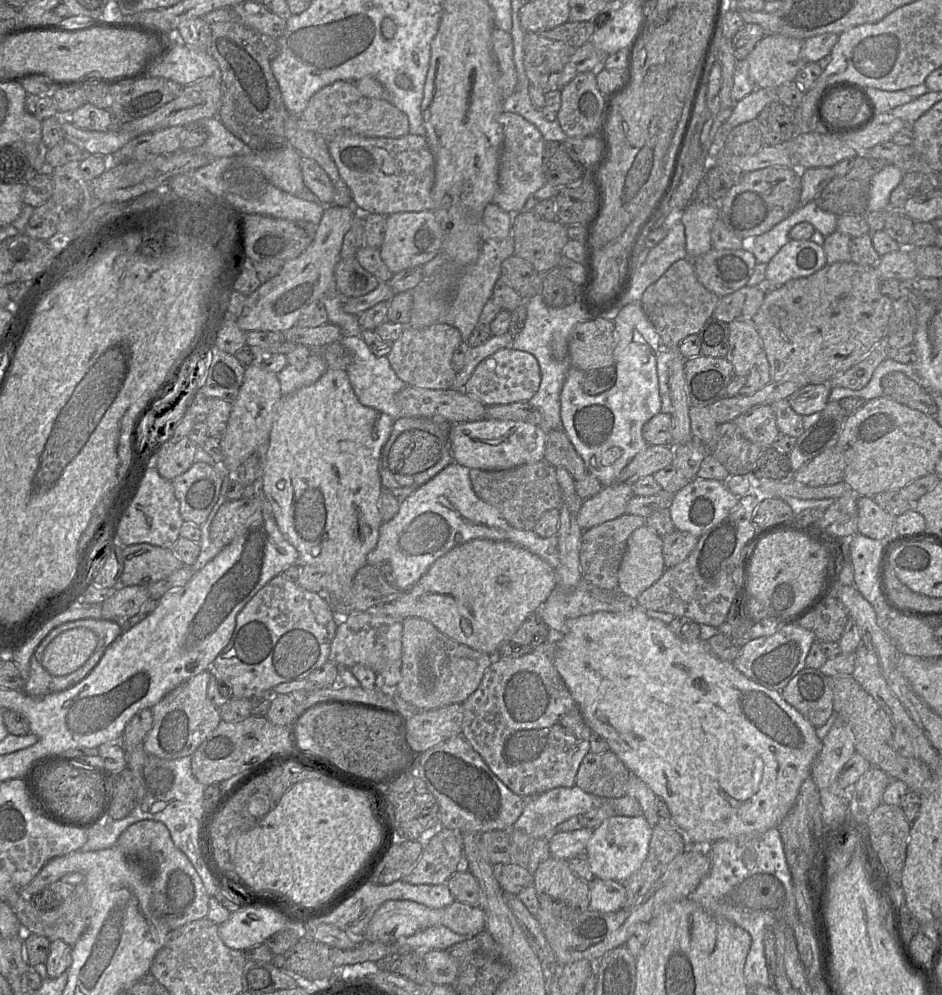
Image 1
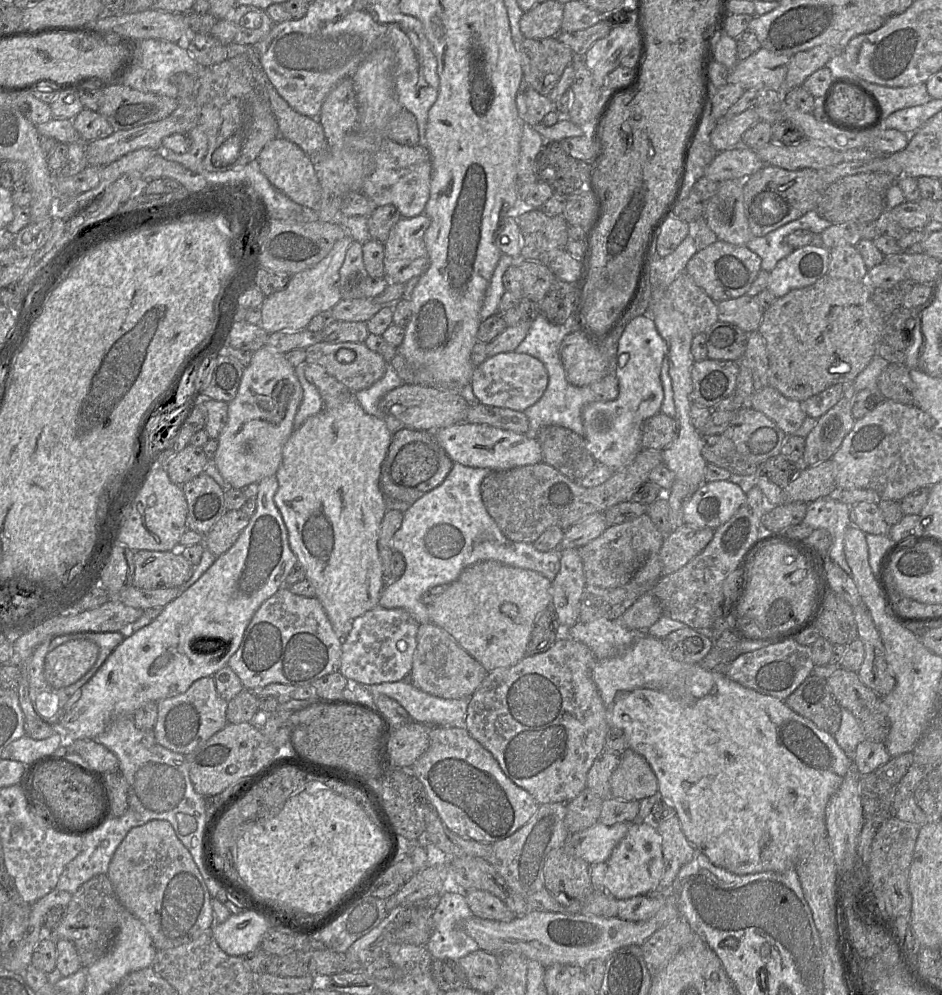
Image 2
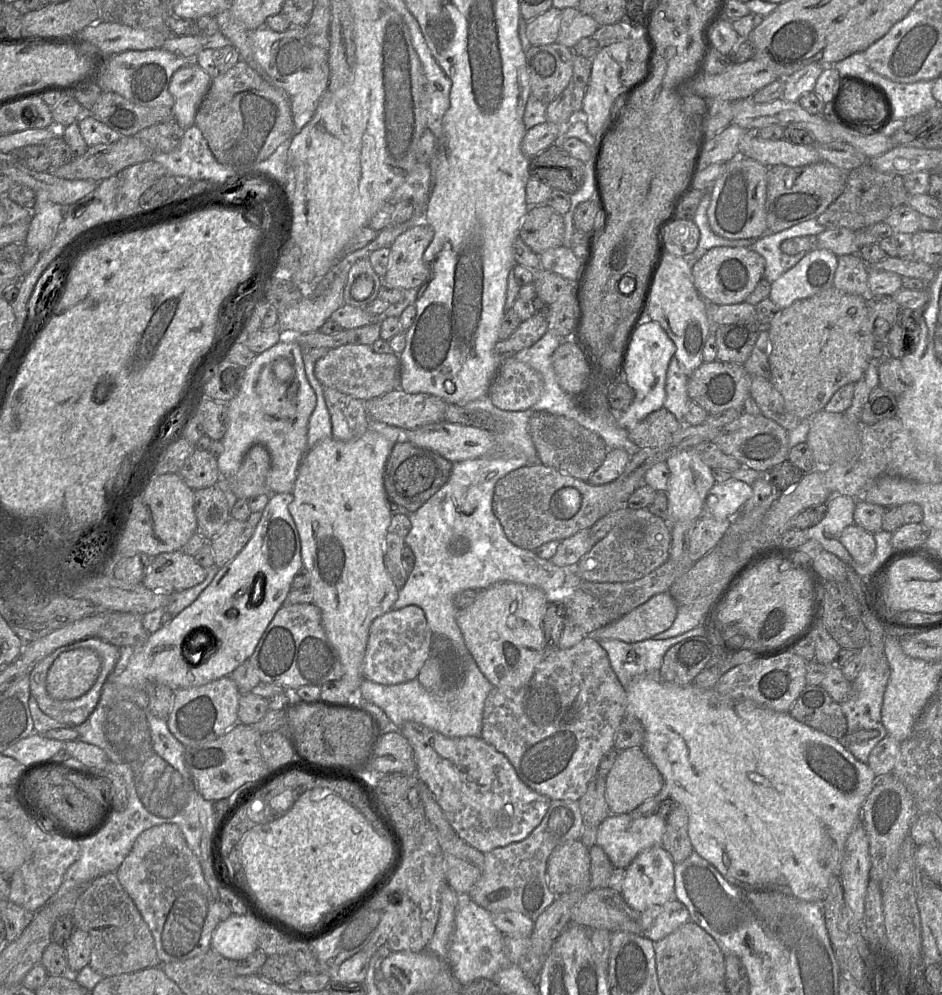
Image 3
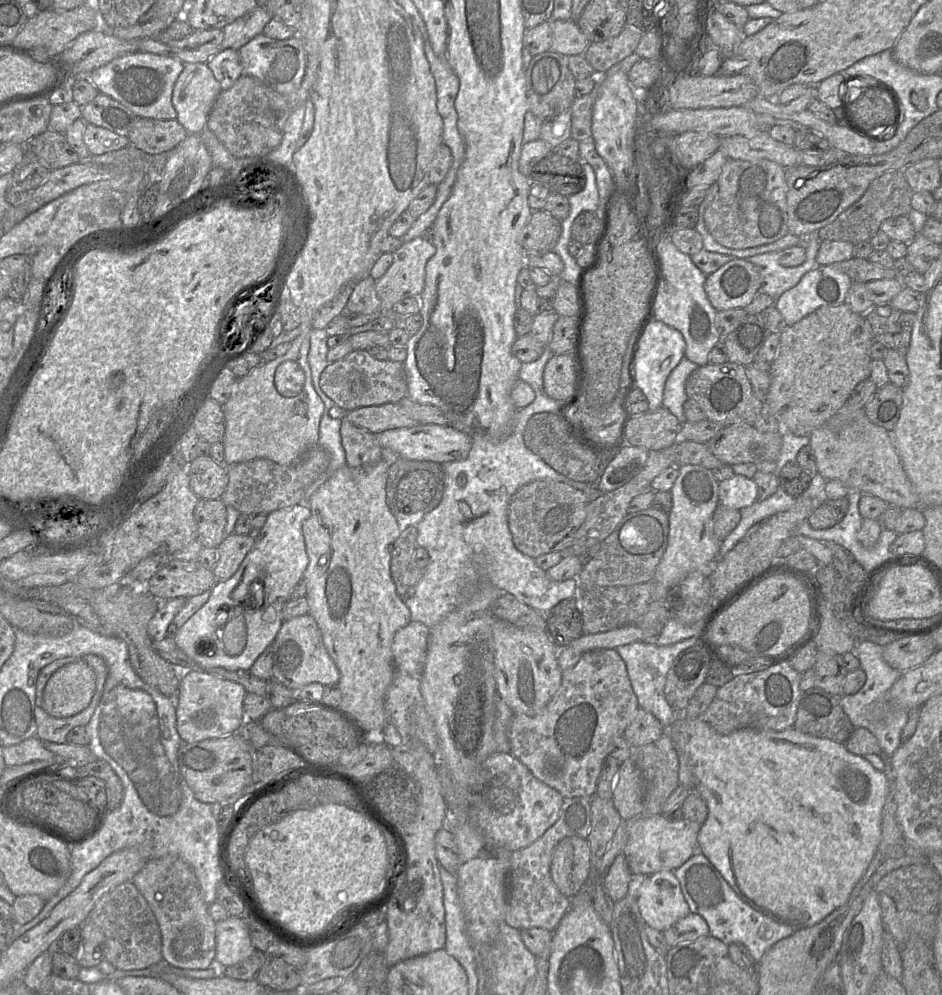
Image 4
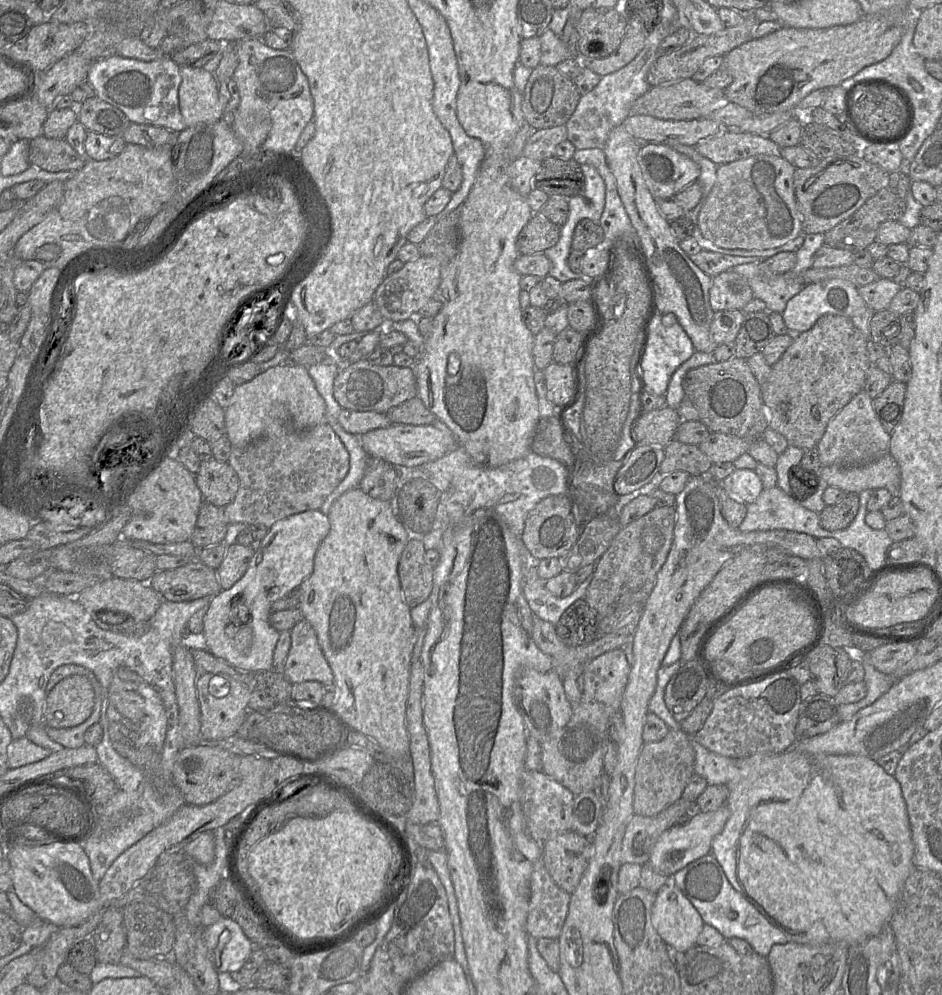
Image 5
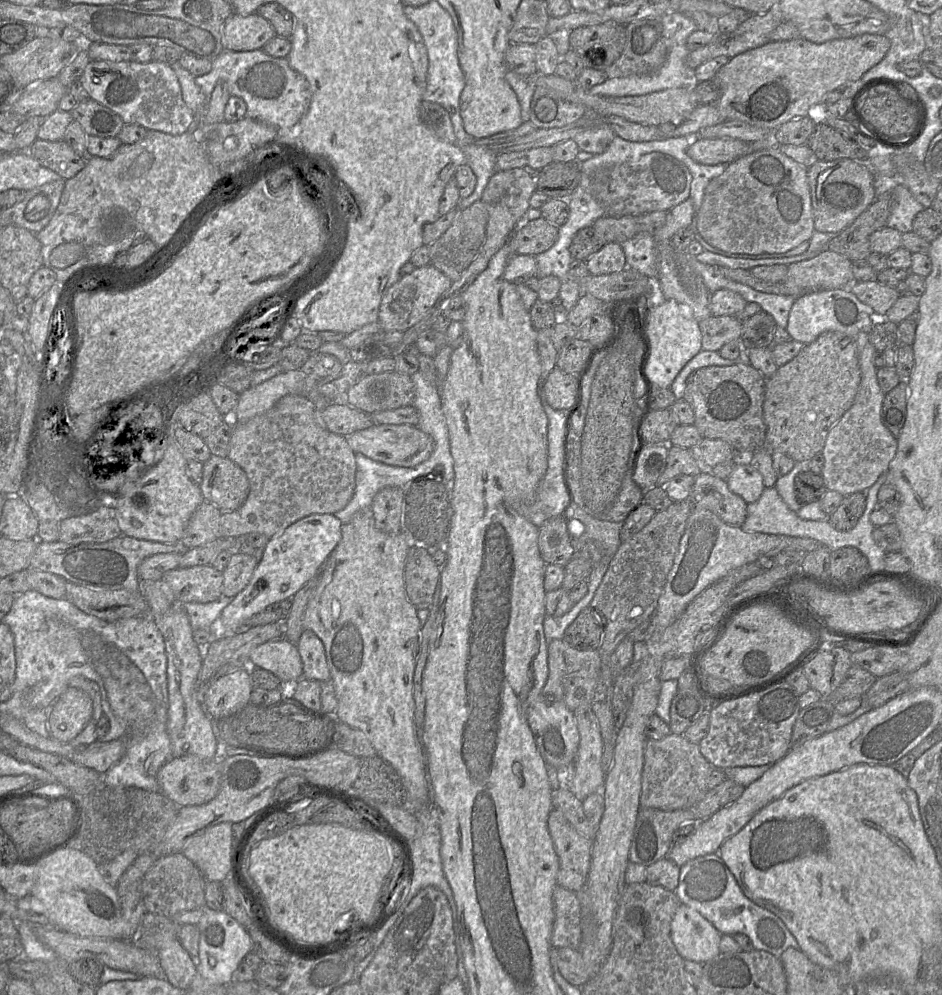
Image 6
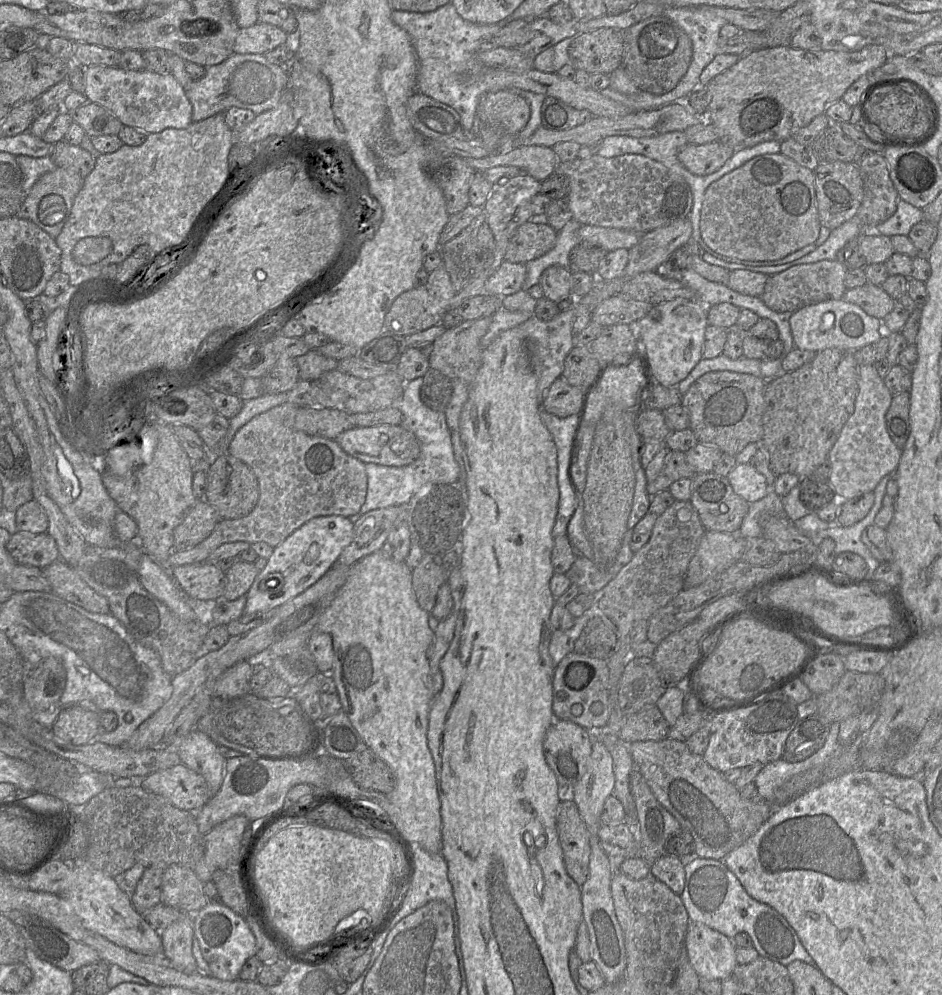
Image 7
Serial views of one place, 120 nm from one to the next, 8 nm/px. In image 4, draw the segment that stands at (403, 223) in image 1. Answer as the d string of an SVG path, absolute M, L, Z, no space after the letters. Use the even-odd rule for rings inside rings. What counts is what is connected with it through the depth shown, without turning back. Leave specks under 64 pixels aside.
M424 236L405 242L393 253L392 265L375 283L383 313L392 311L396 303L407 297L421 295L425 266L435 253L435 245Z

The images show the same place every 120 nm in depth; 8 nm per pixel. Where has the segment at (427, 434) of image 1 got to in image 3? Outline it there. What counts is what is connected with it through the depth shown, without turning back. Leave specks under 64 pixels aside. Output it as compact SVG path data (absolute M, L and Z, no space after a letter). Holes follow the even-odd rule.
M402 438L394 443L387 460L384 488L389 504L406 508L410 513L417 511L448 481L453 463L440 454L419 448Z

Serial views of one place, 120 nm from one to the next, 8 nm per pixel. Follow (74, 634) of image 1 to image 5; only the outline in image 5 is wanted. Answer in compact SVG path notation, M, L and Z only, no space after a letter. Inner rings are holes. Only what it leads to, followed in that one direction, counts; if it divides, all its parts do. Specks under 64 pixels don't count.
M73 675L58 682L47 694L43 723L52 728L71 728L92 714L95 692L90 681Z

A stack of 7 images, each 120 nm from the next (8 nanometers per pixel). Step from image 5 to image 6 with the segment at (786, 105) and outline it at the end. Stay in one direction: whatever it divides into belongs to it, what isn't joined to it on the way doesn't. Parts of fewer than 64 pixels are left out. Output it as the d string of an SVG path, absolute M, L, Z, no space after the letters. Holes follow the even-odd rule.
M869 33L823 43L811 42L802 37L787 41L769 41L763 46L730 58L729 62L720 68L711 79L720 88L720 97L715 105L726 120L738 120L774 131L792 119L807 116L810 107L823 104L827 93L847 82L860 79L885 57L890 45L886 35Z

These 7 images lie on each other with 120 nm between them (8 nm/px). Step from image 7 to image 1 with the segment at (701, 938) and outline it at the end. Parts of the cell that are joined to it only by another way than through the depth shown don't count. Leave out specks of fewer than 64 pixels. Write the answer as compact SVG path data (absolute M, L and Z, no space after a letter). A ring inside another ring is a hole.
M614 815L592 829L584 857L597 878L624 883L640 869L646 859L652 833L653 826L643 815L636 817Z

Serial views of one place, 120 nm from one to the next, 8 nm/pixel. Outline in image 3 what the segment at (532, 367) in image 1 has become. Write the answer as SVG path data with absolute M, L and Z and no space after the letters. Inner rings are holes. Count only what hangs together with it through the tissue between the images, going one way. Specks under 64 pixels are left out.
M511 357L502 362L487 397L501 410L525 411L537 403L543 388L540 373Z

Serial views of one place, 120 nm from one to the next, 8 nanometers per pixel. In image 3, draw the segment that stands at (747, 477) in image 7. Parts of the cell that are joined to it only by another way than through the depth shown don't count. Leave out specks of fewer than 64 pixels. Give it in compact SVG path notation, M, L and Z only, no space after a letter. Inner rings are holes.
M734 478L715 483L706 497L703 516L716 520L733 519L752 495L751 485Z

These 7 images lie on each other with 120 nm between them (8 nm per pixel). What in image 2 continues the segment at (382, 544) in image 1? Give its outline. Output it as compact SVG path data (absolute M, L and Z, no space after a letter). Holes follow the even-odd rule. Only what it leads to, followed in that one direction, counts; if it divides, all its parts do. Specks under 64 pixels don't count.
M454 463L445 480L412 504L404 513L399 530L392 538L392 550L403 555L406 568L403 575L387 584L379 606L401 608L419 624L429 624L426 606L429 591L455 581L461 572L478 562L496 561L504 565L536 571L551 582L560 568L558 549L542 552L533 543L508 539L489 515L482 501L480 484L491 471Z

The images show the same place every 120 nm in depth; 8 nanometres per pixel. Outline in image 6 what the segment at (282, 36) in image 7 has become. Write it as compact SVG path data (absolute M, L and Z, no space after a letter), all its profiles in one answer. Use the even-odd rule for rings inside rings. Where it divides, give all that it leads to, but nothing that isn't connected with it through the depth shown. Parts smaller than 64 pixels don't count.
M233 12L223 24L221 41L224 50L252 51L263 49L275 36L272 25L257 12L247 16Z

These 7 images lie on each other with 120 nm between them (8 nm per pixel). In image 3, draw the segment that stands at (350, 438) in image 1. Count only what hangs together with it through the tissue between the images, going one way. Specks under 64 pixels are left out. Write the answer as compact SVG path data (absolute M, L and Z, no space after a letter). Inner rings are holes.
M370 429L361 437L353 440L340 441L334 438L329 438L318 442L314 447L307 451L301 461L292 491L293 500L288 506L289 512L299 533L303 569L305 569L309 574L309 587L314 597L313 603L320 609L322 625L325 633L339 655L343 667L342 680L346 682L353 694L353 698L345 702L358 710L366 712L369 712L370 710L365 706L365 703L360 698L360 686L364 680L363 662L369 638L370 626L377 617L392 610L394 603L398 598L398 590L388 574L384 563L385 537L392 518L389 501L384 488L384 474L387 460L391 454L393 445L394 443L386 437Z

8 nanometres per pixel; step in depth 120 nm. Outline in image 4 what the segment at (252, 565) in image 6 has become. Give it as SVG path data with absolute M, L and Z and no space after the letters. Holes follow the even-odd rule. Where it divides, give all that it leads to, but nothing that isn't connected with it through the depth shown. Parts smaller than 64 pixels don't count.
M232 533L226 535L217 547L219 555L218 562L212 570L217 581L224 581L231 578L254 544L254 533L248 535Z

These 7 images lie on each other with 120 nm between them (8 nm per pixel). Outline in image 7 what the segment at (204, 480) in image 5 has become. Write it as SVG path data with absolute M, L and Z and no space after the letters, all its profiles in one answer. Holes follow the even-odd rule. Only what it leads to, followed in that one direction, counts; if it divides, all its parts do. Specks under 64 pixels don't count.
M225 453L215 459L207 471L204 500L219 513L220 519L238 519L249 515L259 500L259 484L252 469L241 460Z

